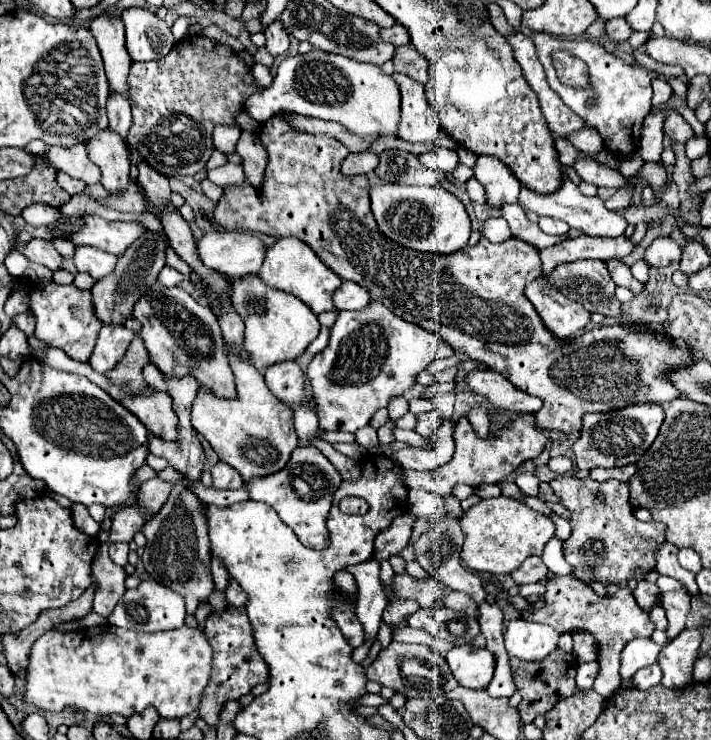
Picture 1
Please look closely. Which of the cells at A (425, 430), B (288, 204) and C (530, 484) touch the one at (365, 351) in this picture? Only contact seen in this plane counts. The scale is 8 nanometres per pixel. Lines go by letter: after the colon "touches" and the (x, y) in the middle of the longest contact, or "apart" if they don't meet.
A: apart
B: touches (415, 324)
C: apart

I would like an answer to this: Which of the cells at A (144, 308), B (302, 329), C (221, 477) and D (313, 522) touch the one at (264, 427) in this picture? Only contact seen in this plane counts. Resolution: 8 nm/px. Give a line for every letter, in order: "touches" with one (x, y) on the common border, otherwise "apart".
A: touches (234, 382)
B: touches (256, 367)
C: touches (233, 468)
D: touches (279, 470)

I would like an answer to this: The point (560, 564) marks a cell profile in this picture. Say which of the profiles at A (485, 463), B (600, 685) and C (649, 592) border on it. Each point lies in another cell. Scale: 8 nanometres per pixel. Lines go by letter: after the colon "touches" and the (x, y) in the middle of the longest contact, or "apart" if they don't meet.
A: apart
B: touches (563, 576)
C: apart

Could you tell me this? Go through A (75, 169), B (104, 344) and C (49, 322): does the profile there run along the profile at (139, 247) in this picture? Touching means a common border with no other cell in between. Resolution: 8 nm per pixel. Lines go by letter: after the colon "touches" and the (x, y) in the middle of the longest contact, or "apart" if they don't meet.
A: apart
B: touches (113, 324)
C: touches (94, 307)

